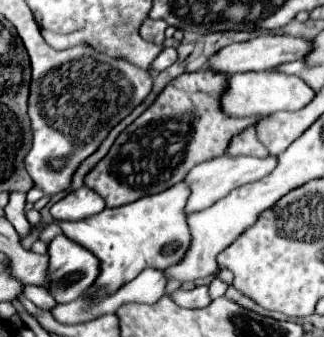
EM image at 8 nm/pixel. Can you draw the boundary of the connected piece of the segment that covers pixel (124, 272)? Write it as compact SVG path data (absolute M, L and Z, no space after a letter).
M177 183L157 195L149 195L149 197L141 197L129 205L123 207L115 207L115 209L103 209L97 215L91 215L87 219L81 221L53 221L61 233L79 243L81 247L85 247L87 251L91 251L97 259L99 259L99 275L93 281L93 287L97 289L95 295L85 295L85 301L97 303L103 297L115 293L121 285L125 285L127 281L135 279L143 269L153 267L153 269L167 269L169 265L175 265L177 261L181 261L181 257L185 255L185 249L189 247L189 229L185 225L185 203L189 197L189 189L185 183Z

